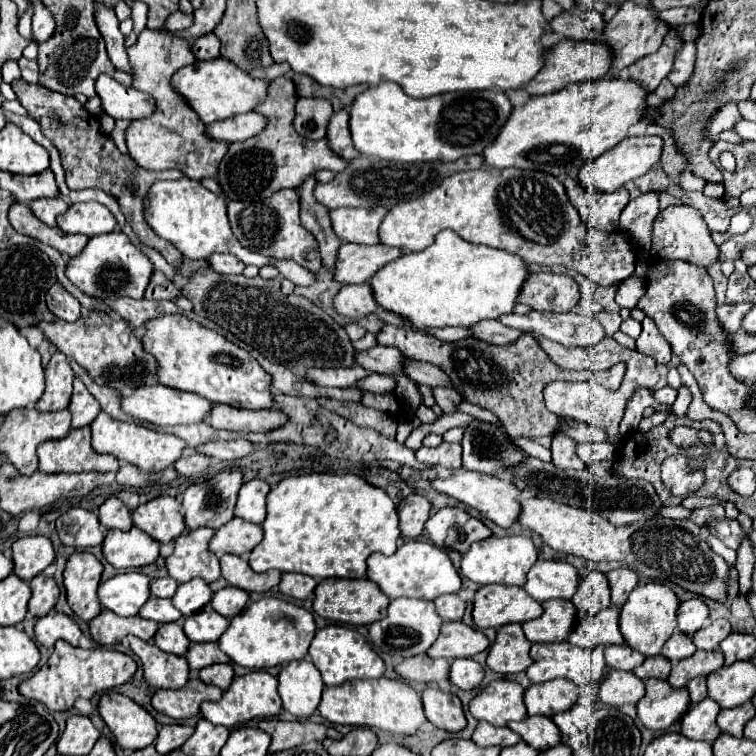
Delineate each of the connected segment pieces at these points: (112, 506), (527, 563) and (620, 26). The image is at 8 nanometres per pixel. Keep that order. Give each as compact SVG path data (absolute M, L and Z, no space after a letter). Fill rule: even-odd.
M110 497L106 499L100 509L98 509L98 519L104 527L108 529L120 529L120 531L130 531L132 527L132 519L130 519L130 511L128 507L116 499L116 497Z
M518 535L518 537L488 537L484 541L476 541L464 555L462 555L462 567L460 573L468 577L474 583L490 585L498 583L502 585L524 585L526 575L530 567L536 563L538 553L530 537Z
M624 3L624 7L618 9L616 17L606 23L604 27L604 43L612 51L612 67L608 71L610 79L618 79L626 67L636 63L638 59L654 53L660 43L664 41L668 33L668 25L656 17L658 13L650 5L636 5L636 3Z

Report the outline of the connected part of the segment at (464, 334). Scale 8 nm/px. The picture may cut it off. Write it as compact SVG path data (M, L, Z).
M442 327L440 331L426 331L436 335L440 341L458 341L458 339L468 339L474 337L468 327Z

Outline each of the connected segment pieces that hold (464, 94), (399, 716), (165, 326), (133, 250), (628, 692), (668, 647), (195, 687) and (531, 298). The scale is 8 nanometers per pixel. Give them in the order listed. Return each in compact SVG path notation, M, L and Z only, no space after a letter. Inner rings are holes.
M396 83L367 86L350 107L350 135L362 155L392 163L451 162L464 155L480 155L512 111L502 91L458 91L414 99Z
M380 677L376 681L352 681L344 687L326 687L318 707L320 715L330 723L360 725L370 729L382 729L394 735L414 735L426 721L420 695L400 679Z
M162 315L162 317L146 321L144 327L146 327L146 333L142 335L142 347L144 351L156 357L158 383L178 389L178 391L196 393L212 403L224 403L224 405L232 405L240 409L268 409L272 405L272 395L270 395L272 377L258 365L258 361L248 351L236 347L234 343L230 343L216 331L206 329L184 315Z
M112 231L92 237L84 247L84 251L66 263L66 277L82 293L102 301L118 299L118 297L142 299L152 271L154 267L150 259L138 247L134 247L122 231Z
M608 671L608 677L604 677L602 683L600 683L600 700L597 697L597 700L591 704L585 703L585 699L579 697L576 704L588 707L588 709L610 707L606 705L620 707L620 705L626 705L626 703L636 705L644 697L644 693L646 693L644 681L638 679L634 673Z
M674 633L672 639L668 639L668 643L664 643L664 647L662 647L662 655L670 661L680 661L694 653L696 653L696 647L694 647L692 639L684 633Z
M190 679L182 689L156 691L152 707L172 719L188 719L200 713L202 701L220 701L222 691L216 685L206 685L200 679Z
M552 271L530 273L520 289L518 303L530 305L536 311L552 311L552 313L568 313L576 307L580 299L578 283L564 275Z

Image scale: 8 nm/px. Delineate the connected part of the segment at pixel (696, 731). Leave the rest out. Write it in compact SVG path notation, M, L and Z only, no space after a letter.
M710 697L692 705L680 721L682 735L688 739L714 743L716 737L720 735L720 729L716 725L718 711L720 711L720 705L716 701L712 701Z

